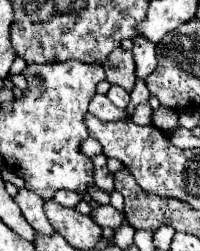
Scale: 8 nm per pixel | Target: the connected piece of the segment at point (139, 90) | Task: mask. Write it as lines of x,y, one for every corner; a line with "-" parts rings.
136,78
136,86
134,86
134,90
132,90
132,100
130,100
130,108
128,108
128,116
132,116
132,112
134,112
134,106
136,104
140,104
140,102
146,102
148,100
148,96
150,96
150,92
148,92
148,88
146,88
146,82
142,80
142,78

